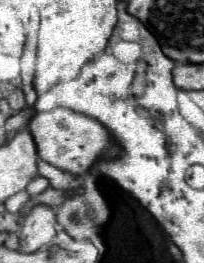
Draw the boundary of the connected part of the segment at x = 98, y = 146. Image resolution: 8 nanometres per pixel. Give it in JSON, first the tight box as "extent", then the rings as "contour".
{"extent":[30,108,120,176],"contour":[[[68,108],[34,114],[34,118],[30,120],[30,132],[38,146],[38,156],[44,162],[76,176],[86,174],[92,164],[100,160],[100,156],[116,156],[116,152],[120,152],[120,148],[112,148],[112,140],[108,140],[108,130],[98,120],[92,120],[90,116]]]}

